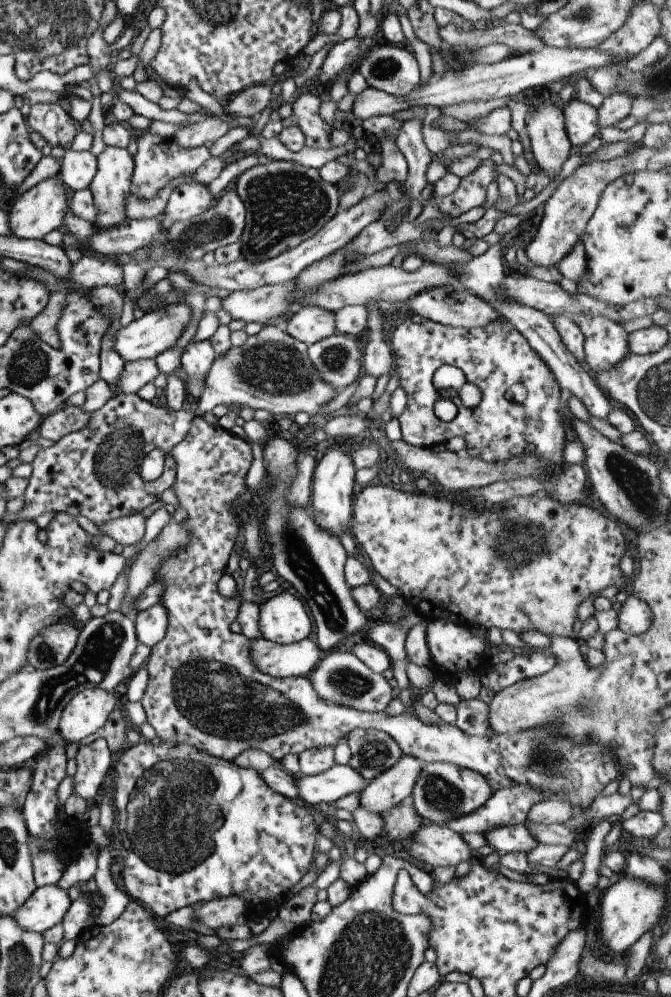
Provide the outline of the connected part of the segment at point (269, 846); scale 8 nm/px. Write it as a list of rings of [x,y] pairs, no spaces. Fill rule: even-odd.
[[[141,740],[139,744],[131,745],[120,754],[120,758],[113,762],[111,772],[114,772],[114,804],[118,810],[116,828],[120,832],[120,840],[124,849],[124,870],[122,880],[126,886],[126,893],[130,899],[135,899],[147,910],[156,916],[167,917],[171,912],[180,910],[186,906],[199,906],[216,898],[226,896],[240,896],[246,902],[246,924],[254,923],[264,917],[264,913],[270,906],[281,905],[284,894],[294,888],[302,876],[309,872],[312,866],[312,856],[316,846],[316,840],[320,837],[319,828],[314,824],[314,818],[306,806],[296,804],[282,794],[272,790],[252,767],[240,767],[234,761],[222,760],[208,754],[206,750],[198,750],[186,743],[177,743],[168,746],[162,741],[160,744],[152,744],[150,740]]]

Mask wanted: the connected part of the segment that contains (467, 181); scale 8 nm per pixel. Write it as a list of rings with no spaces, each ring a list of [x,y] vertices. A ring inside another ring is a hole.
[[[483,159],[482,166],[476,172],[472,172],[472,174],[461,179],[460,186],[452,194],[446,196],[433,195],[431,201],[435,201],[438,210],[450,218],[460,216],[460,214],[464,214],[476,206],[483,206],[487,198],[488,186],[499,175],[496,172],[496,176],[494,176],[493,172],[492,160]]]

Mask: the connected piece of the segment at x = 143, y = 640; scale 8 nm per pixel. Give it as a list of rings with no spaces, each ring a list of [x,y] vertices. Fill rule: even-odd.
[[[158,603],[133,616],[138,642],[152,648],[166,636],[168,617],[166,608]]]

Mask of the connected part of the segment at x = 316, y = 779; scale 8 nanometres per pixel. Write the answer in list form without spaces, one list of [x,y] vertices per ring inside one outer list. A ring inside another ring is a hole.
[[[335,763],[332,768],[314,776],[299,775],[296,778],[298,796],[309,805],[325,802],[332,805],[338,798],[360,792],[368,783],[350,764]]]

